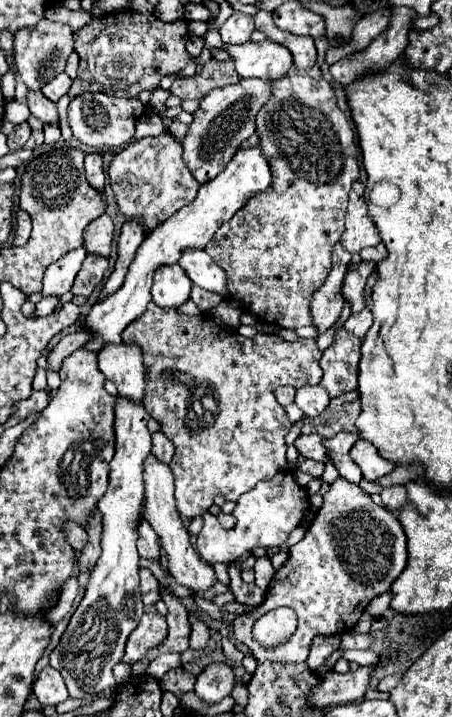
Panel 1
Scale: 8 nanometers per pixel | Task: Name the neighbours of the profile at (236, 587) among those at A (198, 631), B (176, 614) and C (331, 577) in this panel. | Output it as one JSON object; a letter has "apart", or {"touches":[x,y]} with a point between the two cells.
{"A":"apart","B":"apart","C":{"touches":[263,600]}}

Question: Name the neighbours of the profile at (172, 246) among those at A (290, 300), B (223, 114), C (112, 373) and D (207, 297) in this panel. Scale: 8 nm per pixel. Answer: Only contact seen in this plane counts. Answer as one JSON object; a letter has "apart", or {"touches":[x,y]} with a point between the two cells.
{"A":{"touches":[251,196]},"B":{"touches":[224,169]},"C":{"touches":[109,344]},"D":"apart"}

